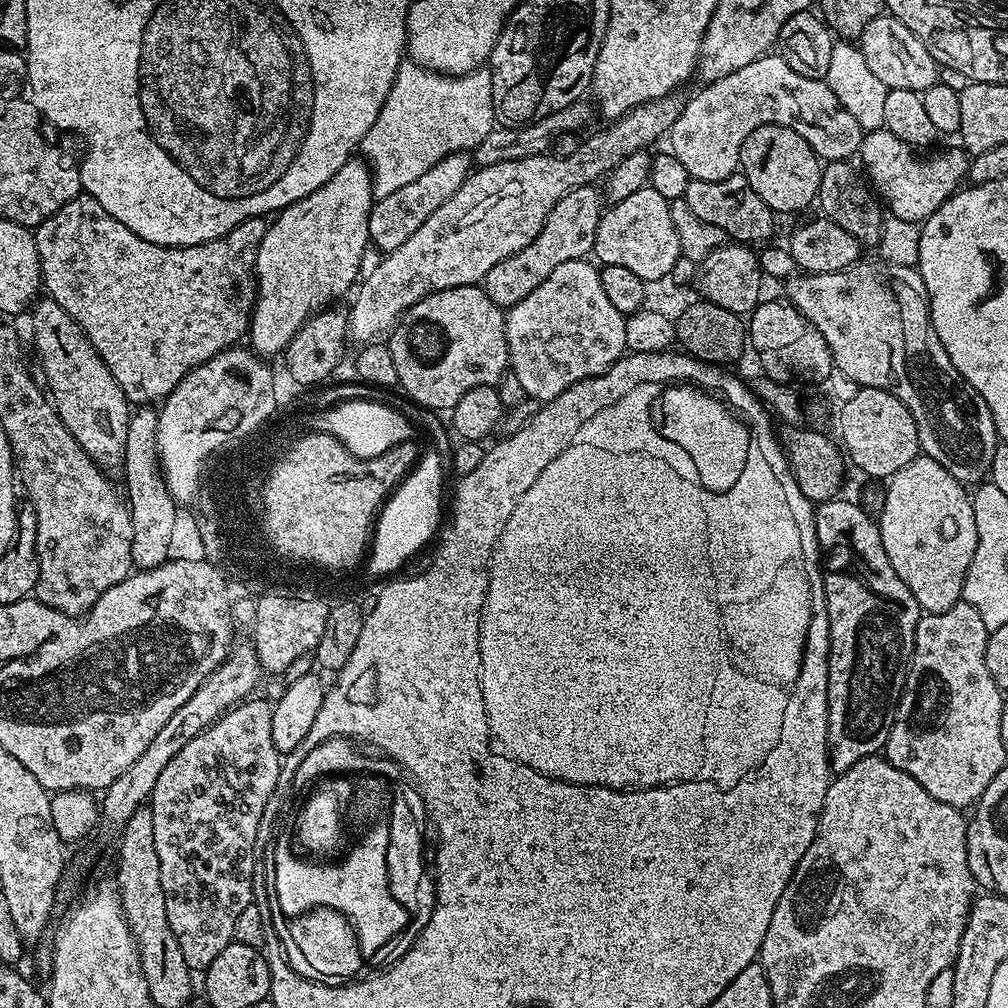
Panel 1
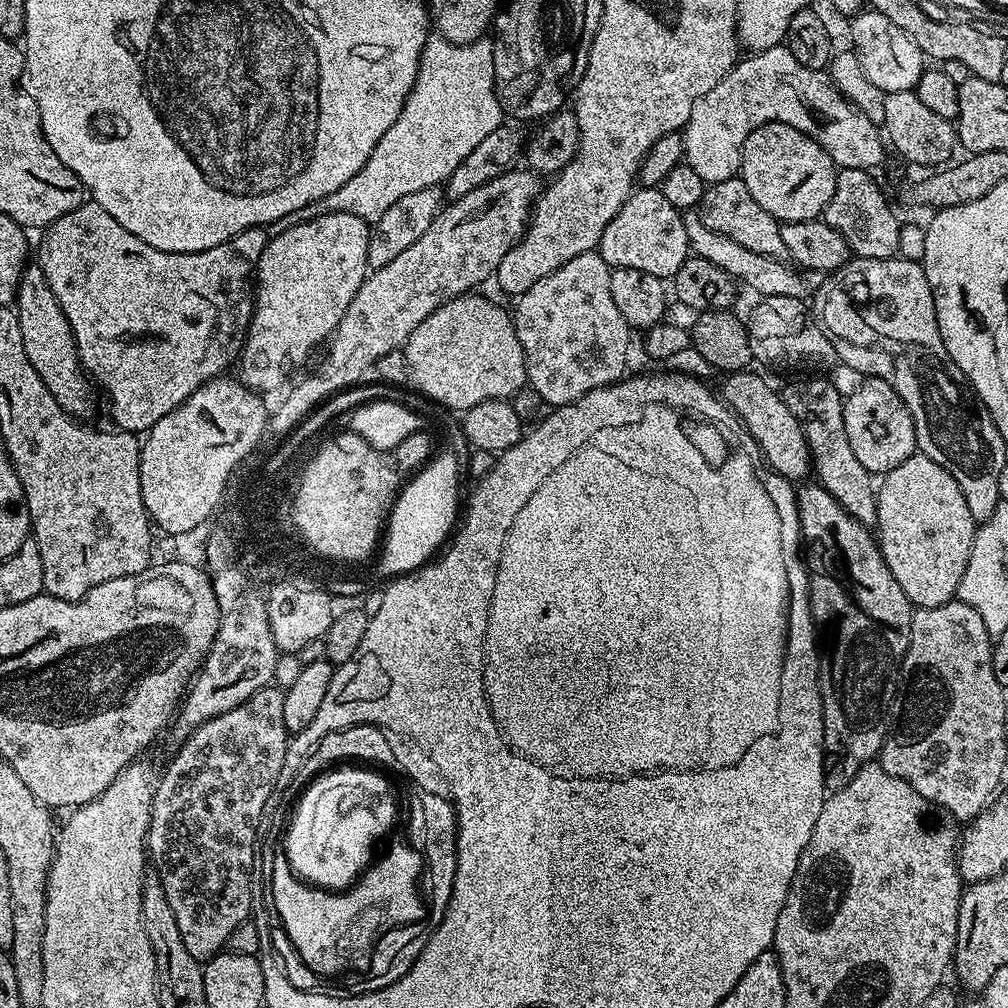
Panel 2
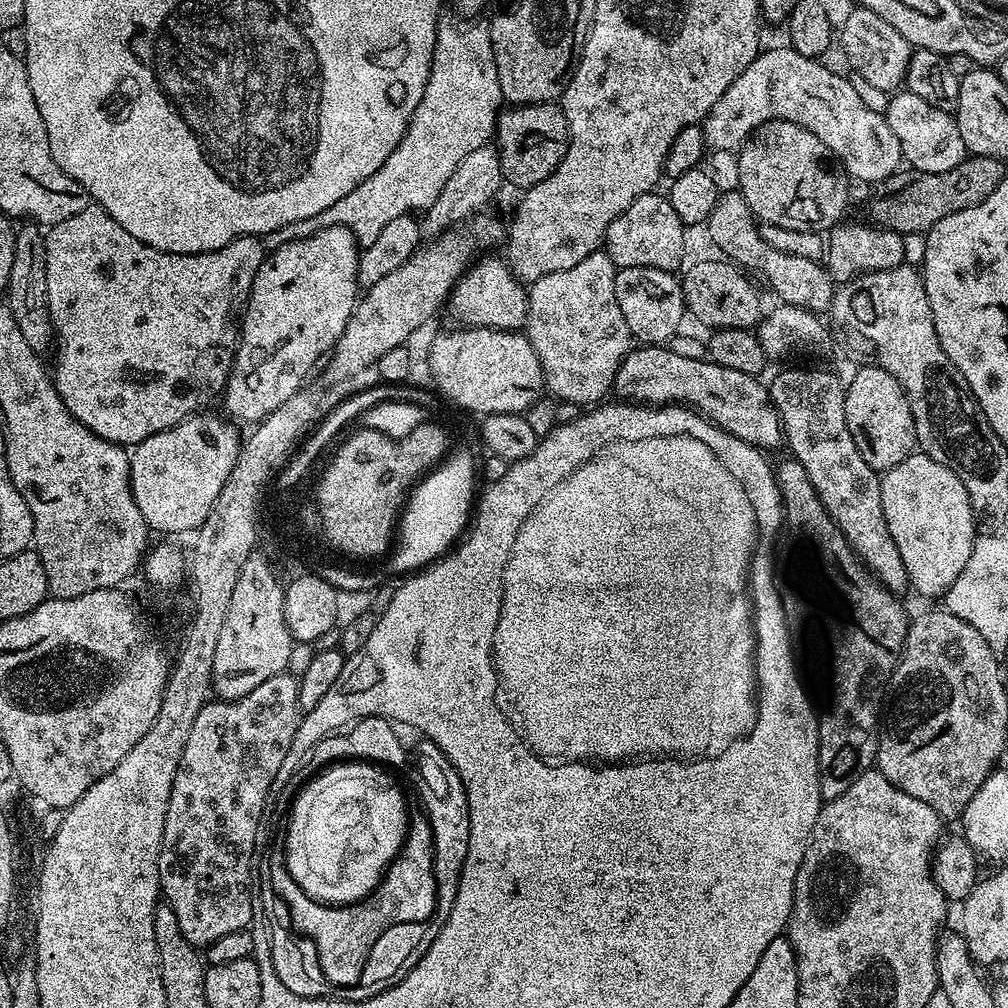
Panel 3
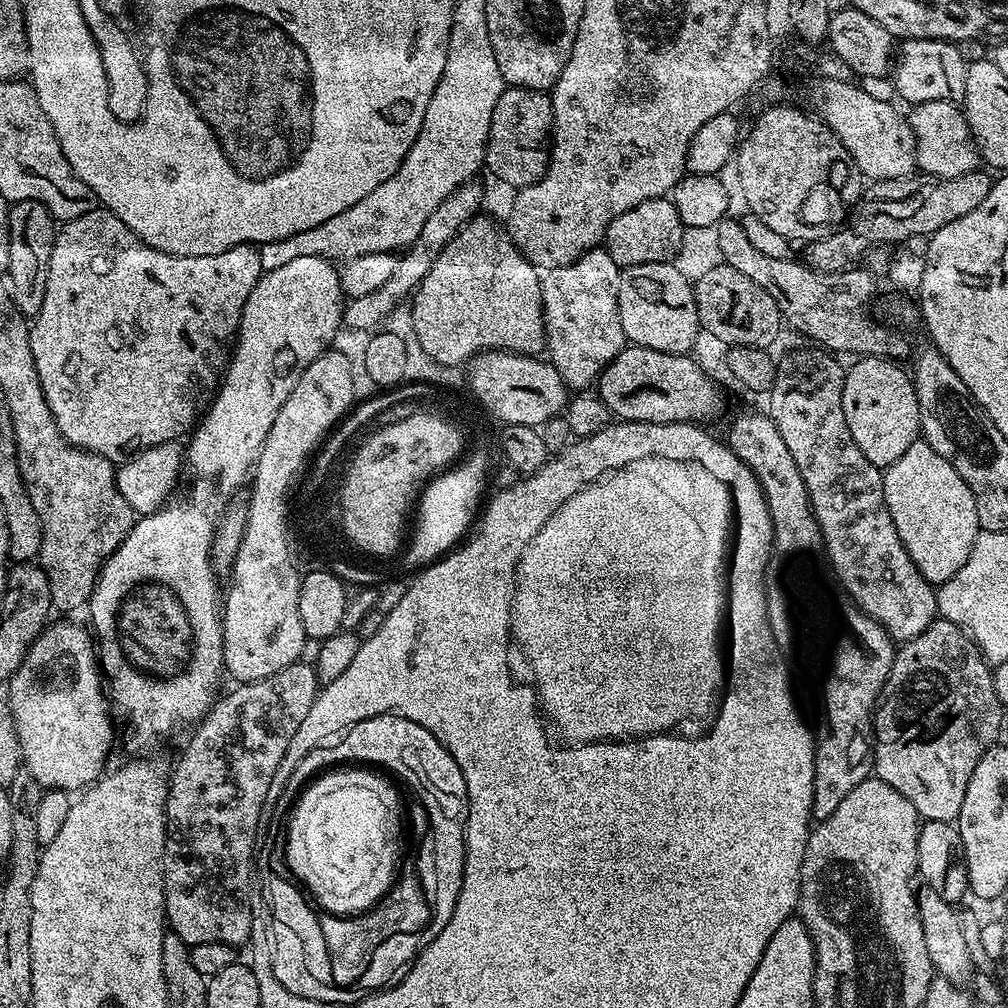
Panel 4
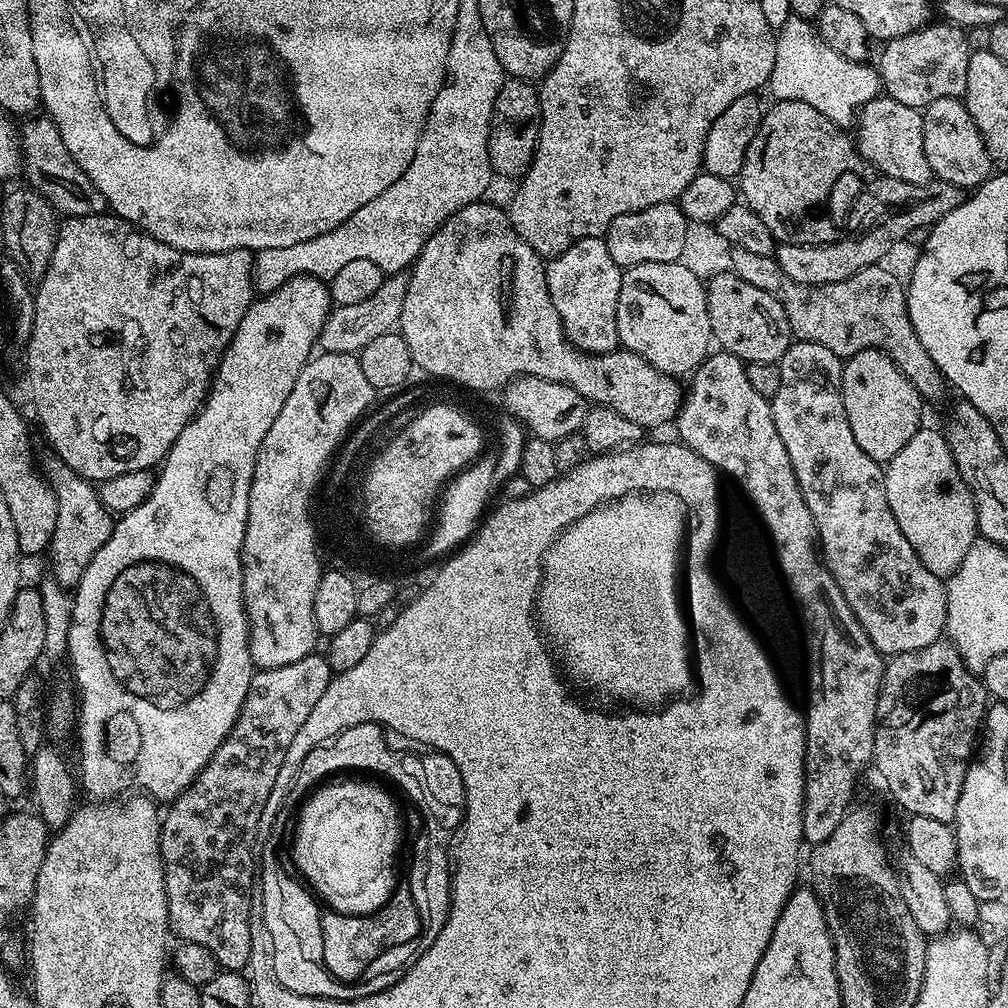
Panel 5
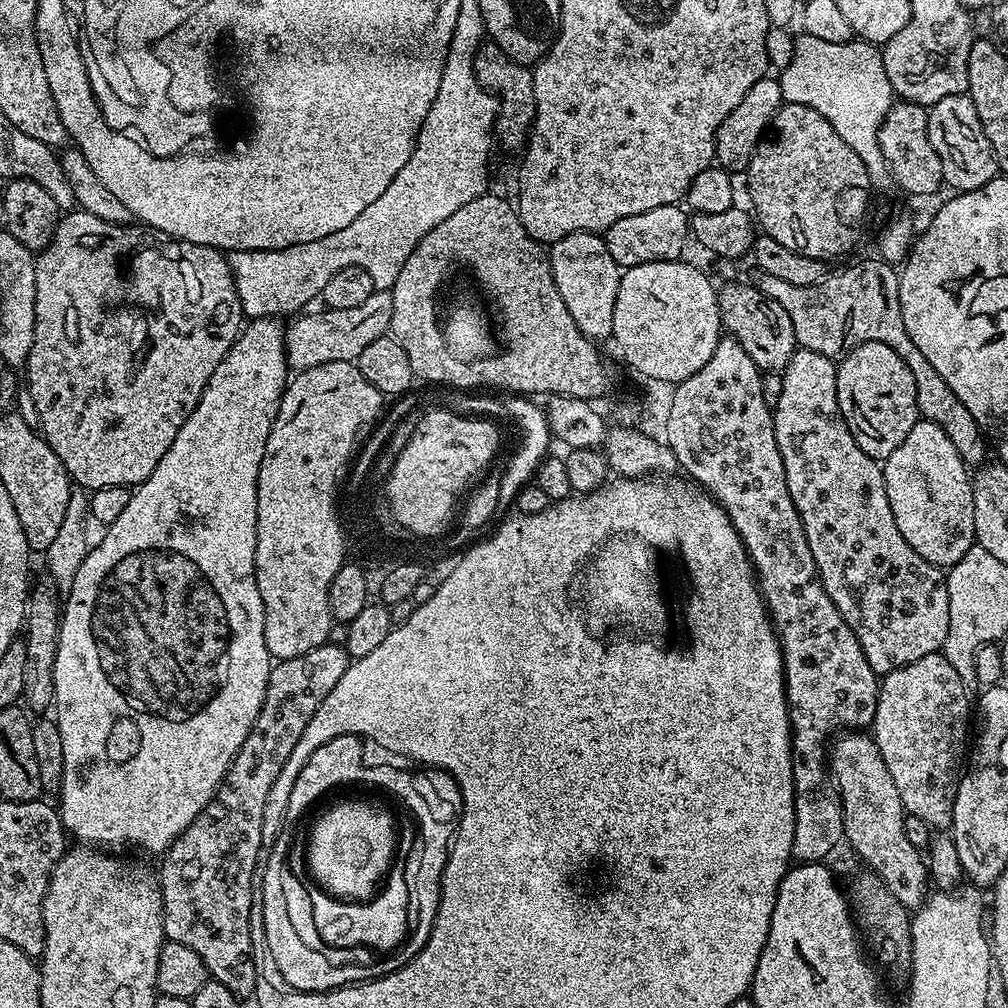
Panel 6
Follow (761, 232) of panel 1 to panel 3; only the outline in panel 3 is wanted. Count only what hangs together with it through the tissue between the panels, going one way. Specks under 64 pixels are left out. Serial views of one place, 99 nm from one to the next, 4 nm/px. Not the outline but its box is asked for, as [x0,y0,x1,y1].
[706,190,834,314]

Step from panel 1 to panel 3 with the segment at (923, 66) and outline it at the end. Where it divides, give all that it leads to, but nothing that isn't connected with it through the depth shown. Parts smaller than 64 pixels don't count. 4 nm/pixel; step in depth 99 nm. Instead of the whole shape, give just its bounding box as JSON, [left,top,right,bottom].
[838,6,914,93]

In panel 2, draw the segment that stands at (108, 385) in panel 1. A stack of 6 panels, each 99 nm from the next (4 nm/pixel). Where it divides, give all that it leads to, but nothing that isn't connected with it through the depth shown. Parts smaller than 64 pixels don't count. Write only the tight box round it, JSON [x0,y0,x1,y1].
[14,262,93,418]

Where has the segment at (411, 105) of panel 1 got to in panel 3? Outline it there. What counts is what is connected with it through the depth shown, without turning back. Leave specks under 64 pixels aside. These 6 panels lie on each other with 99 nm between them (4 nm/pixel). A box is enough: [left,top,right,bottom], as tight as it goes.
[264,19,501,249]

